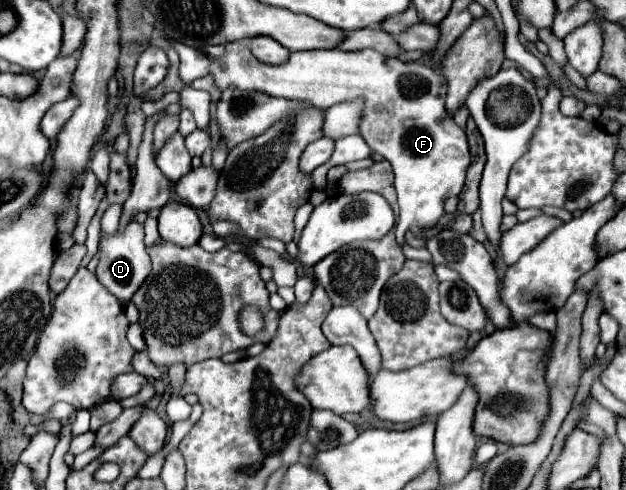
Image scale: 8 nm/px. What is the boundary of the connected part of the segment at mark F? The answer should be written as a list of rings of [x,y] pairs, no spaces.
[[[236,41],[226,45],[222,57],[216,57],[210,75],[214,81],[222,81],[222,91],[226,87],[254,89],[284,99],[308,101],[322,111],[334,103],[362,99],[364,117],[360,121],[360,135],[374,153],[390,161],[396,175],[394,187],[400,205],[396,239],[400,245],[406,241],[406,231],[420,235],[422,229],[434,227],[444,215],[444,201],[462,191],[470,165],[466,133],[444,107],[444,75],[428,65],[400,61],[398,57],[386,57],[372,49],[350,53],[340,49],[294,51],[288,63],[266,65],[250,53],[244,41]]]

